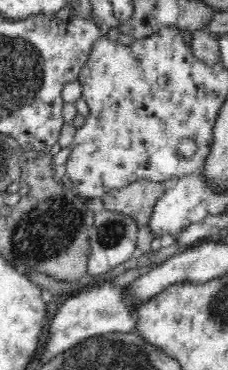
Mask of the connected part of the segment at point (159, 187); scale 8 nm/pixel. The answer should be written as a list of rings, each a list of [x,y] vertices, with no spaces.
[[[141,179],[121,189],[107,191],[102,196],[103,206],[133,215],[139,226],[143,227],[151,220],[155,205],[169,187],[171,184],[168,182]]]

